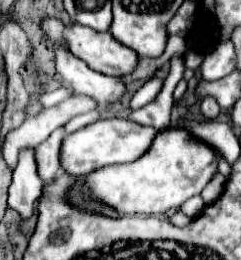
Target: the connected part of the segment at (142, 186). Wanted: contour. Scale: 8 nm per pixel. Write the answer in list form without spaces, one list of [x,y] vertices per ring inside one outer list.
[[[170,128],[166,132],[158,132],[150,150],[142,158],[138,158],[136,162],[120,164],[120,166],[104,166],[104,168],[98,168],[92,174],[88,174],[84,192],[90,198],[96,198],[100,202],[114,206],[120,216],[162,214],[170,208],[180,208],[188,198],[198,196],[206,188],[206,184],[214,178],[214,174],[218,172],[218,162],[220,162],[220,156],[216,154],[216,150],[212,146],[208,146],[202,140],[196,140],[188,130]]]

